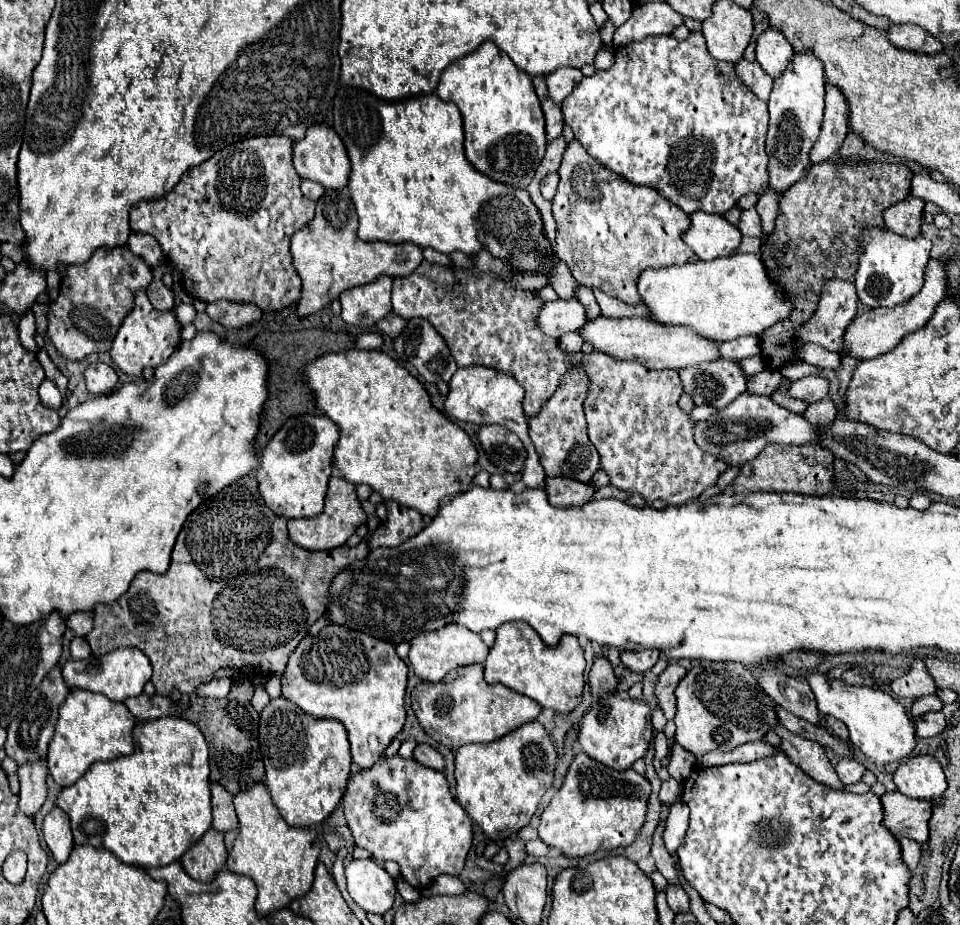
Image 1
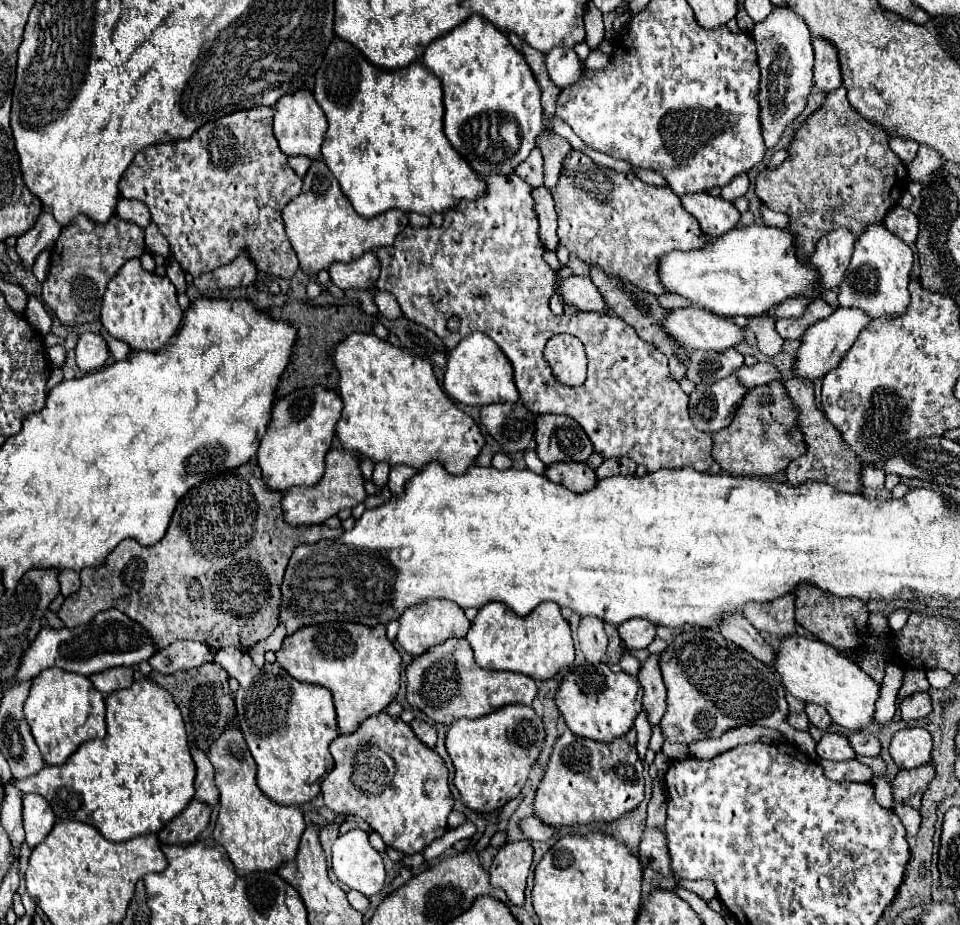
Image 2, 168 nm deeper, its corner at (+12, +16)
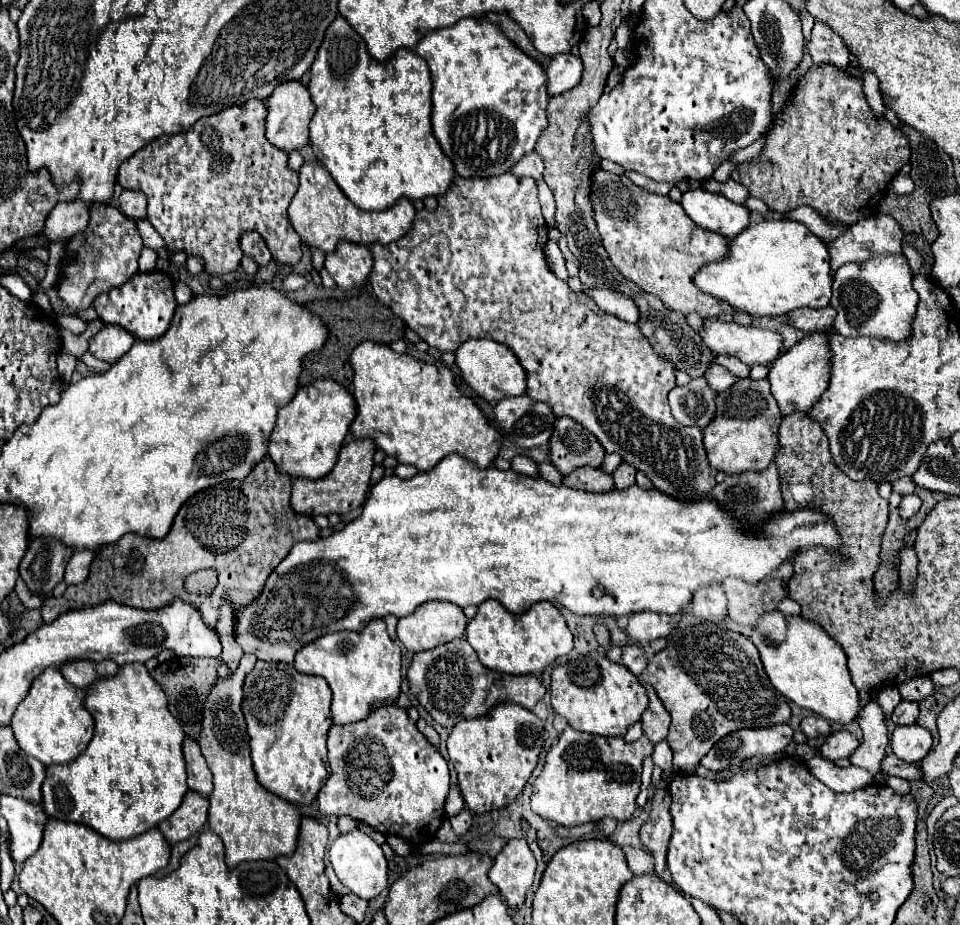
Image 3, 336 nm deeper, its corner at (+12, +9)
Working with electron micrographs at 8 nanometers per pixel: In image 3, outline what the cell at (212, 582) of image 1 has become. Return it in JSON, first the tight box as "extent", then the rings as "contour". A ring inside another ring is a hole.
{"extent":[42,457,320,627],"contour":[[[266,457],[262,459],[254,471],[244,481],[222,481],[214,487],[208,487],[204,491],[198,491],[192,495],[176,515],[168,535],[164,539],[148,539],[136,533],[126,533],[122,539],[118,539],[112,545],[100,547],[100,551],[94,557],[94,563],[90,567],[88,581],[82,585],[70,585],[62,597],[48,597],[42,605],[42,619],[44,623],[52,623],[58,619],[58,615],[76,607],[88,607],[96,605],[100,601],[112,599],[122,605],[138,607],[138,609],[158,609],[170,601],[170,597],[188,597],[190,593],[184,589],[184,581],[190,573],[200,569],[216,569],[218,571],[218,585],[210,595],[198,595],[192,599],[192,603],[202,611],[202,617],[210,627],[216,625],[220,613],[220,601],[222,595],[228,593],[232,597],[232,607],[244,607],[246,603],[252,603],[258,597],[258,591],[262,591],[266,577],[270,571],[288,555],[294,543],[298,541],[314,541],[320,535],[320,529],[312,521],[310,515],[296,513],[290,507],[290,475],[280,473],[276,469],[276,463]]]}

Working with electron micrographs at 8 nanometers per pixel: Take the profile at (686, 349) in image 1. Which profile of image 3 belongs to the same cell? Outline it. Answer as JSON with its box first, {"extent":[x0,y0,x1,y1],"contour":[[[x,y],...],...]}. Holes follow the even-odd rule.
{"extent":[700,319,784,367],"contour":[[[718,319],[704,323],[704,329],[700,331],[700,337],[702,337],[702,341],[706,341],[706,347],[710,347],[710,351],[714,355],[726,353],[726,355],[738,357],[748,367],[752,367],[754,363],[758,363],[758,365],[770,365],[780,355],[782,341],[784,341],[784,337],[780,333],[776,333],[776,331],[754,327],[754,325],[744,327],[744,325],[738,325],[734,321],[726,323],[726,321],[718,321]]]}

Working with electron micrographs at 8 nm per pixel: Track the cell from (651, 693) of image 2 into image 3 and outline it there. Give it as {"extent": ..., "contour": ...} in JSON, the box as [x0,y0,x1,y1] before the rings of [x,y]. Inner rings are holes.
{"extent":[642,689,670,743],"contour":[[[646,689],[646,691],[648,691],[650,705],[642,715],[642,729],[644,729],[644,735],[648,735],[652,743],[660,743],[668,737],[670,713],[664,709],[658,695],[654,695],[654,689]]]}

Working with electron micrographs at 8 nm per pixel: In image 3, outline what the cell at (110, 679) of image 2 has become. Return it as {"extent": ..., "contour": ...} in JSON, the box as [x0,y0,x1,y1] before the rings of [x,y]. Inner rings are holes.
{"extent":[58,659,118,689],"contour":[[[76,659],[76,661],[66,661],[64,665],[58,667],[58,671],[64,675],[68,683],[74,683],[80,689],[86,689],[90,683],[94,683],[100,677],[110,677],[118,671],[116,663],[106,659],[102,663],[88,661],[88,659]]]}

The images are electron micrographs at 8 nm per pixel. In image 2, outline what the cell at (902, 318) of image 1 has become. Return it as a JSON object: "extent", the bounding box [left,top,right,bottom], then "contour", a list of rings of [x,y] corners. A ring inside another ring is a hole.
{"extent":[796,306,872,380],"contour":[[[838,306],[828,318],[818,320],[814,326],[810,326],[802,338],[802,346],[798,350],[798,364],[796,364],[796,374],[808,380],[822,378],[826,376],[832,368],[840,364],[844,354],[852,348],[854,340],[858,340],[858,334],[872,322],[872,318],[862,312],[860,308],[844,308]]]}

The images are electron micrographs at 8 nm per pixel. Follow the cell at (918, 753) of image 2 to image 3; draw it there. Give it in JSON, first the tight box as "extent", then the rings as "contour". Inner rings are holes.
{"extent":[890,725,932,763],"contour":[[[898,725],[892,733],[890,745],[898,759],[906,763],[918,763],[928,755],[932,747],[932,735],[922,725]]]}

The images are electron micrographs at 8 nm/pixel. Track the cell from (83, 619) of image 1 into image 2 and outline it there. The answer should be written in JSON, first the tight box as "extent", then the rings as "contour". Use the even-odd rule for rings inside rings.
{"extent":[58,572,80,598],"contour":[[[60,572],[58,582],[60,582],[60,590],[62,590],[64,598],[68,598],[80,590],[80,578],[76,572]]]}

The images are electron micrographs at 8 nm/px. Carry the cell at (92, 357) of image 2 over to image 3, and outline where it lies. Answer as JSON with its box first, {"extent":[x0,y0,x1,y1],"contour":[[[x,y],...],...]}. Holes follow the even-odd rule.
{"extent":[88,325,134,363],"contour":[[[106,325],[102,331],[98,331],[88,341],[88,349],[96,359],[114,363],[118,357],[122,357],[134,343],[134,335],[130,335],[122,327]]]}

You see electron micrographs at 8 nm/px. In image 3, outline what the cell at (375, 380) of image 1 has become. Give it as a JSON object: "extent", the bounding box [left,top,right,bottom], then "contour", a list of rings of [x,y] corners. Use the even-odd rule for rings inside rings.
{"extent":[350,341,502,471],"contour":[[[366,341],[358,345],[350,363],[354,367],[354,399],[358,413],[350,425],[356,439],[374,439],[376,445],[398,459],[428,471],[446,455],[458,453],[486,469],[496,459],[502,435],[488,423],[476,401],[454,381],[444,363],[424,363],[410,355],[398,355],[388,345]]]}

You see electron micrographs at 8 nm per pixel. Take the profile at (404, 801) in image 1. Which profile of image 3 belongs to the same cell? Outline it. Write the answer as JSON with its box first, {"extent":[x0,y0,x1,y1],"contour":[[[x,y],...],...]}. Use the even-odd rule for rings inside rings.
{"extent":[318,703,450,843],"contour":[[[396,703],[382,705],[362,721],[332,725],[328,763],[330,775],[318,793],[322,815],[350,815],[382,833],[394,833],[412,843],[424,843],[436,835],[450,787],[448,765],[438,749],[422,737],[406,709]]]}

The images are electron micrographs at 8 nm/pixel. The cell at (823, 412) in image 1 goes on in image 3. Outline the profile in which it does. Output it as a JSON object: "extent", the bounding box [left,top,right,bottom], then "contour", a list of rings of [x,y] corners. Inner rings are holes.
{"extent":[702,377,780,473],"contour":[[[750,377],[738,379],[730,389],[716,395],[714,419],[702,429],[704,449],[712,467],[724,473],[742,473],[748,469],[764,469],[770,465],[778,451],[778,427],[780,411],[778,403],[770,393],[768,379],[754,381]]]}

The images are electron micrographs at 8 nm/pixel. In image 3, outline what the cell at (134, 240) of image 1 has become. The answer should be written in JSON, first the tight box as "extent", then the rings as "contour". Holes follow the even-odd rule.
{"extent":[118,189,146,219],"contour":[[[124,189],[118,197],[120,209],[124,215],[132,217],[132,219],[144,219],[146,217],[146,197],[142,195],[142,191],[130,191]]]}

